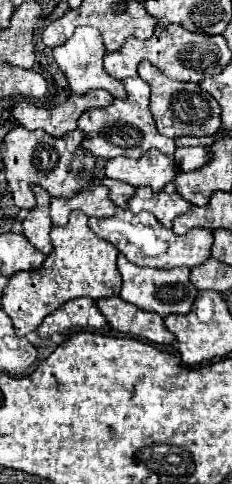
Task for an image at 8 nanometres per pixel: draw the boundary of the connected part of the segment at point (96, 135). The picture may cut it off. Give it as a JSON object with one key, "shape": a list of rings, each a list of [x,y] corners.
{"shape":[[[126,78],[122,80],[126,88],[126,98],[114,98],[114,102],[106,108],[94,108],[86,110],[82,118],[78,118],[78,128],[84,132],[82,148],[90,150],[96,158],[116,158],[116,156],[128,156],[128,158],[140,158],[150,148],[160,150],[162,154],[172,156],[176,150],[176,144],[172,138],[166,138],[158,134],[156,122],[148,110],[150,100],[150,86],[142,78]]]}

